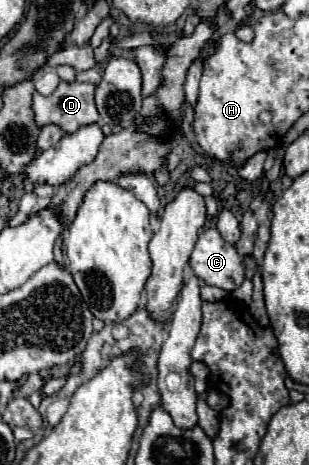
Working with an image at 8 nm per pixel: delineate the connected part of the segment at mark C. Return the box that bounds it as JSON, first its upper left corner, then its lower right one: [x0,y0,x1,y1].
[190,228,244,290]

